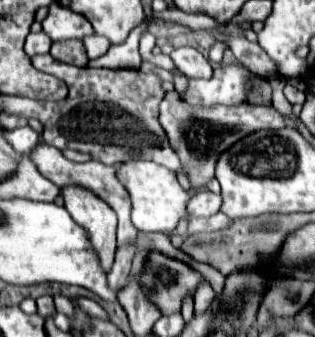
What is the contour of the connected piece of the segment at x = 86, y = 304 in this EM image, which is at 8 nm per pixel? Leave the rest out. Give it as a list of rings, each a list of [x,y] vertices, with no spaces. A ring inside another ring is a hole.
[[[76,297],[76,307],[78,309],[82,309],[84,313],[88,313],[88,315],[94,315],[94,317],[102,317],[102,319],[108,319],[108,315],[106,315],[106,311],[96,303],[96,301],[92,301],[92,299],[84,299],[84,297]]]

